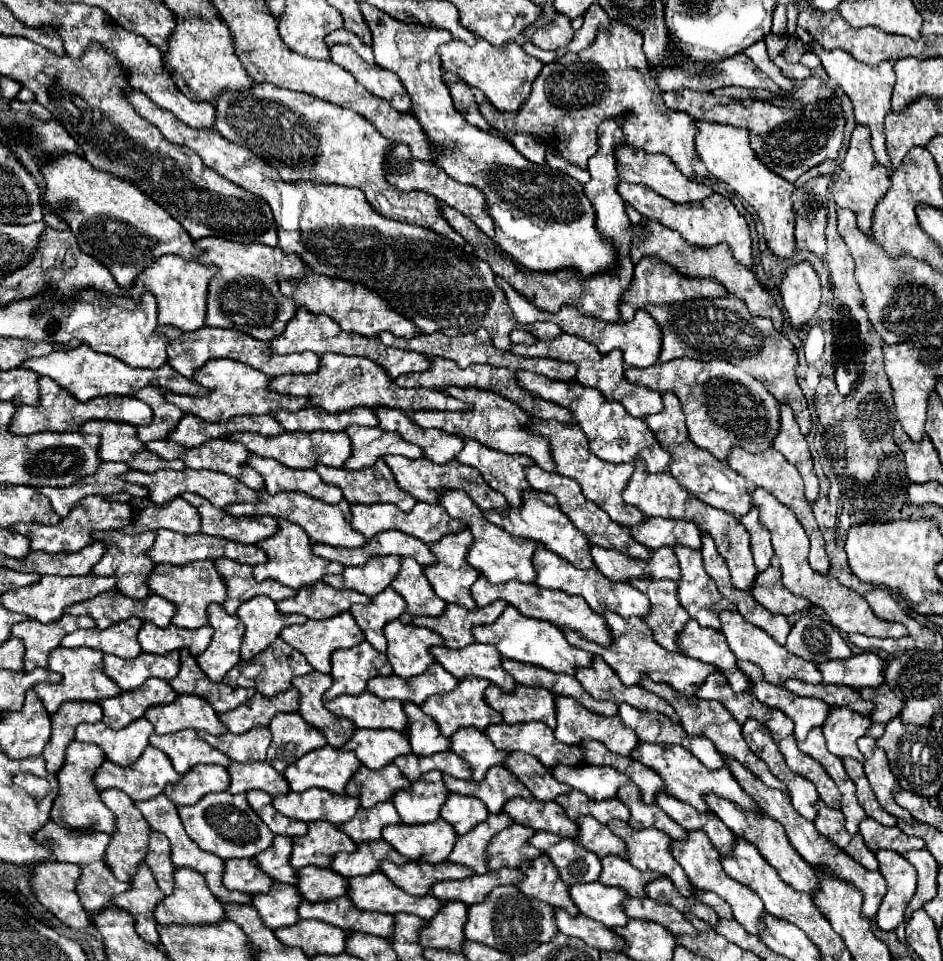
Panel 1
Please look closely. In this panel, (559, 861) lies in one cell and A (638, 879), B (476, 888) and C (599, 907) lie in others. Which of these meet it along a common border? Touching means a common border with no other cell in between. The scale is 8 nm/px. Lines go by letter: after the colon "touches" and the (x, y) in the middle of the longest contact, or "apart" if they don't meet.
A: touches (601, 869)
B: apart
C: touches (584, 882)

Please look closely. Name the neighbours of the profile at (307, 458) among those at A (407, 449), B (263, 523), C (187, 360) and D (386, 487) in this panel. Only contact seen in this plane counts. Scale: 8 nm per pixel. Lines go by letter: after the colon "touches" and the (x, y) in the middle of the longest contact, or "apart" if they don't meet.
A: touches (351, 447)
B: apart
C: apart
D: touches (328, 465)

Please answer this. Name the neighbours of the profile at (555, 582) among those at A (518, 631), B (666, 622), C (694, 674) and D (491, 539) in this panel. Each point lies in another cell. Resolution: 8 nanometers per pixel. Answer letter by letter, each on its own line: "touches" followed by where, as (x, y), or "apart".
A: apart
B: touches (645, 595)
C: touches (621, 616)
D: touches (534, 565)

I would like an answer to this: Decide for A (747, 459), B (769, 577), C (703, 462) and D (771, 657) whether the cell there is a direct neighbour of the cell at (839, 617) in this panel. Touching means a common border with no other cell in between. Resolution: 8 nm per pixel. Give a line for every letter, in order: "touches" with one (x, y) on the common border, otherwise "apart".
A: touches (799, 523)
B: touches (799, 595)
C: touches (751, 496)
D: apart

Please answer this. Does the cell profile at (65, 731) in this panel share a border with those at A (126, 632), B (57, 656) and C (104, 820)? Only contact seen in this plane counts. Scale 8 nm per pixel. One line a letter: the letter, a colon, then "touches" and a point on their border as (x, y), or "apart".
A: apart
B: touches (74, 701)
C: touches (64, 757)

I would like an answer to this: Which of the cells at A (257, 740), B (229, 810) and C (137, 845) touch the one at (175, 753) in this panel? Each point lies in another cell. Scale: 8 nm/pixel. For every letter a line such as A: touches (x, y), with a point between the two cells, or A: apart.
A: touches (213, 747)
B: apart
C: apart

